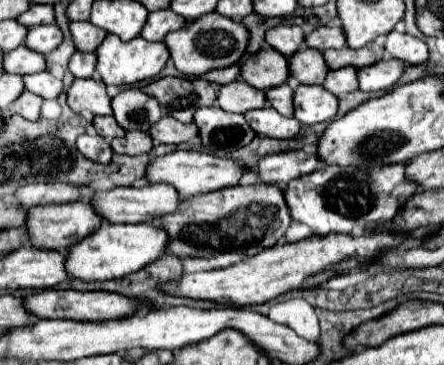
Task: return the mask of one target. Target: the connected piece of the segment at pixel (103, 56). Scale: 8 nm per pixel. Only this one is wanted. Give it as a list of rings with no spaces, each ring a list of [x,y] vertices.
[[[106,35],[104,41],[96,49],[96,57],[98,57],[96,73],[100,75],[100,79],[106,85],[132,85],[132,83],[156,77],[166,65],[166,61],[170,59],[170,53],[166,51],[164,43],[150,43],[150,45],[144,45],[144,43],[148,41],[142,37],[136,37],[124,43],[116,35]]]

